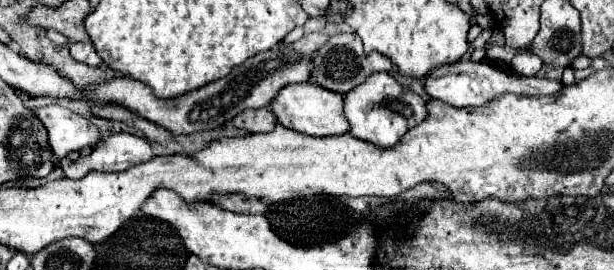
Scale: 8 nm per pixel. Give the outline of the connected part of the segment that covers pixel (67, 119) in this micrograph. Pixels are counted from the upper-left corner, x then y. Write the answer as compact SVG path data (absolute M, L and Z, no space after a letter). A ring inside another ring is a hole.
M63 106L37 108L35 114L47 126L49 144L57 158L65 158L69 152L83 150L85 146L95 148L101 142L101 132L93 122Z

